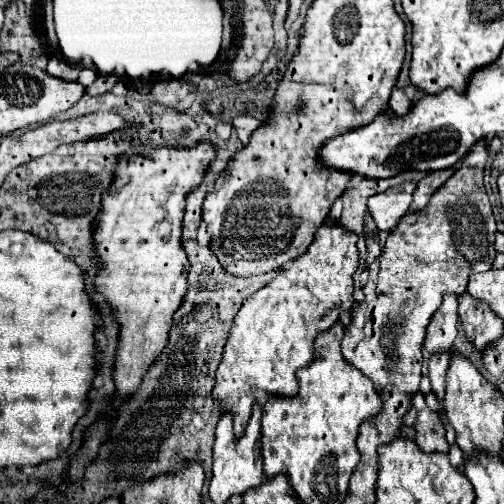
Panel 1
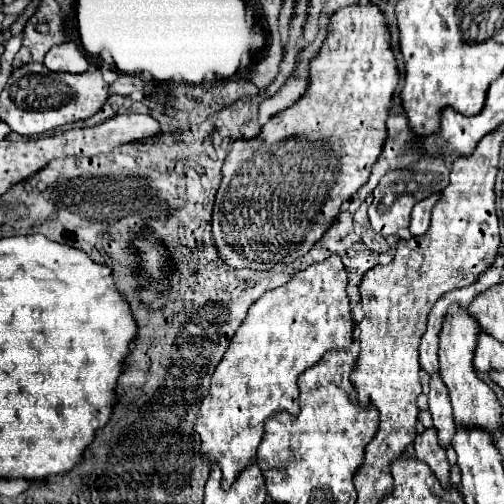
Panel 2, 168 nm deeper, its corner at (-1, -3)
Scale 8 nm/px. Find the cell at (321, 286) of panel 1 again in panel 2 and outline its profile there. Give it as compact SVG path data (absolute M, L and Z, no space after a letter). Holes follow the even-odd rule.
M331 255L323 263L313 263L305 271L295 273L289 283L259 297L231 339L213 373L211 391L203 399L195 419L201 451L211 465L221 469L221 487L225 491L257 457L255 451L265 419L281 411L299 413L299 373L315 365L325 353L345 351L351 345L353 321L345 287L347 273L337 255Z

